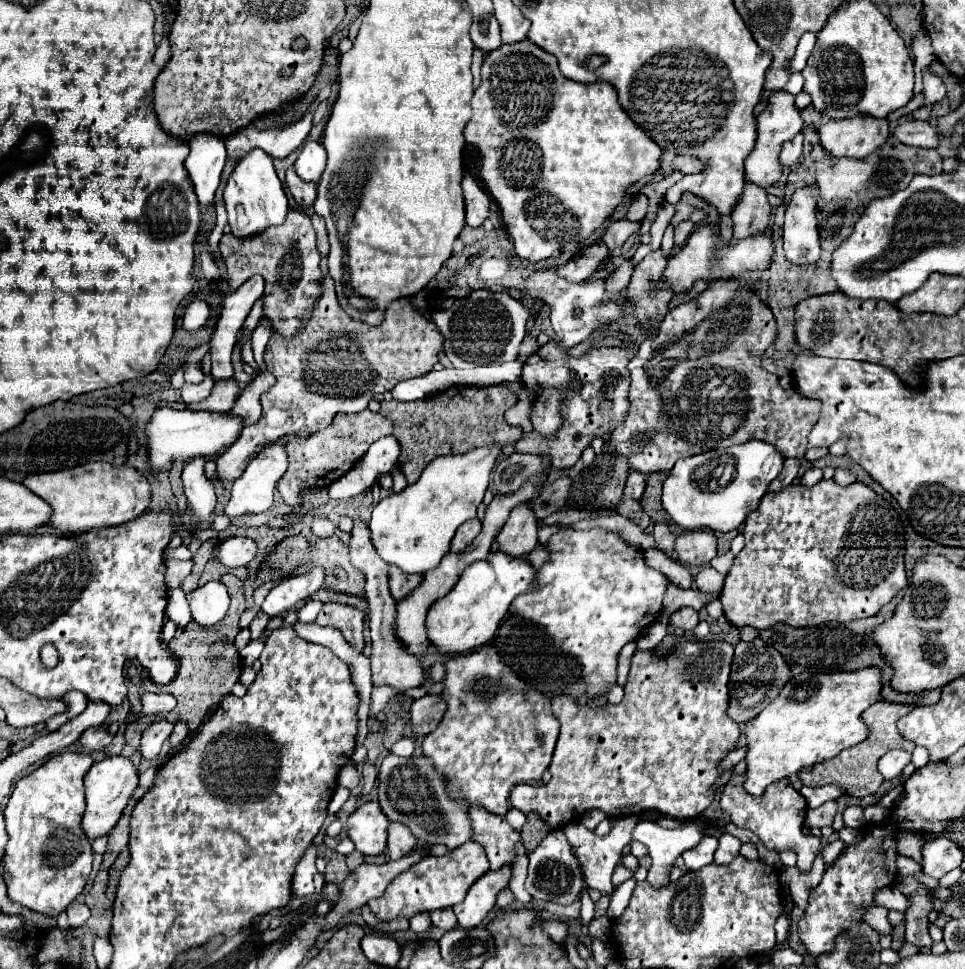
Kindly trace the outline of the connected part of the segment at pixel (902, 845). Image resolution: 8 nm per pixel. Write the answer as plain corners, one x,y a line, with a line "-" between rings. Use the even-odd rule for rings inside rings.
904,832
896,836
896,844
898,844
898,852
904,856
914,858
916,862
920,862
920,848
922,848
924,838
918,832

